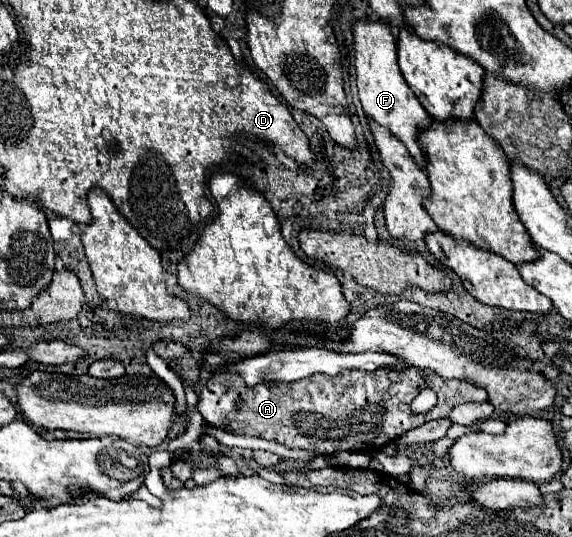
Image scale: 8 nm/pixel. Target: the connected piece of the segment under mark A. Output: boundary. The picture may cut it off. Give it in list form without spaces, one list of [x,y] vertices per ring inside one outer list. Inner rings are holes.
[[[376,369],[376,371],[348,371],[348,373],[338,373],[336,377],[330,375],[320,375],[314,373],[312,377],[292,381],[292,383],[276,383],[276,385],[260,385],[256,389],[248,389],[244,385],[242,377],[236,377],[236,373],[218,373],[208,379],[208,383],[202,387],[200,397],[198,397],[198,411],[202,413],[204,421],[216,429],[224,429],[228,433],[236,435],[254,435],[262,437],[268,441],[278,441],[286,447],[302,447],[310,449],[316,453],[332,453],[338,449],[344,451],[380,451],[386,443],[394,441],[398,435],[406,433],[408,429],[413,429],[431,420],[446,418],[450,415],[452,407],[458,403],[468,403],[468,401],[486,401],[486,391],[460,379],[444,379],[432,371],[426,369]],[[430,387],[438,395],[438,403],[424,415],[416,415],[410,409],[412,399],[422,391]]]

